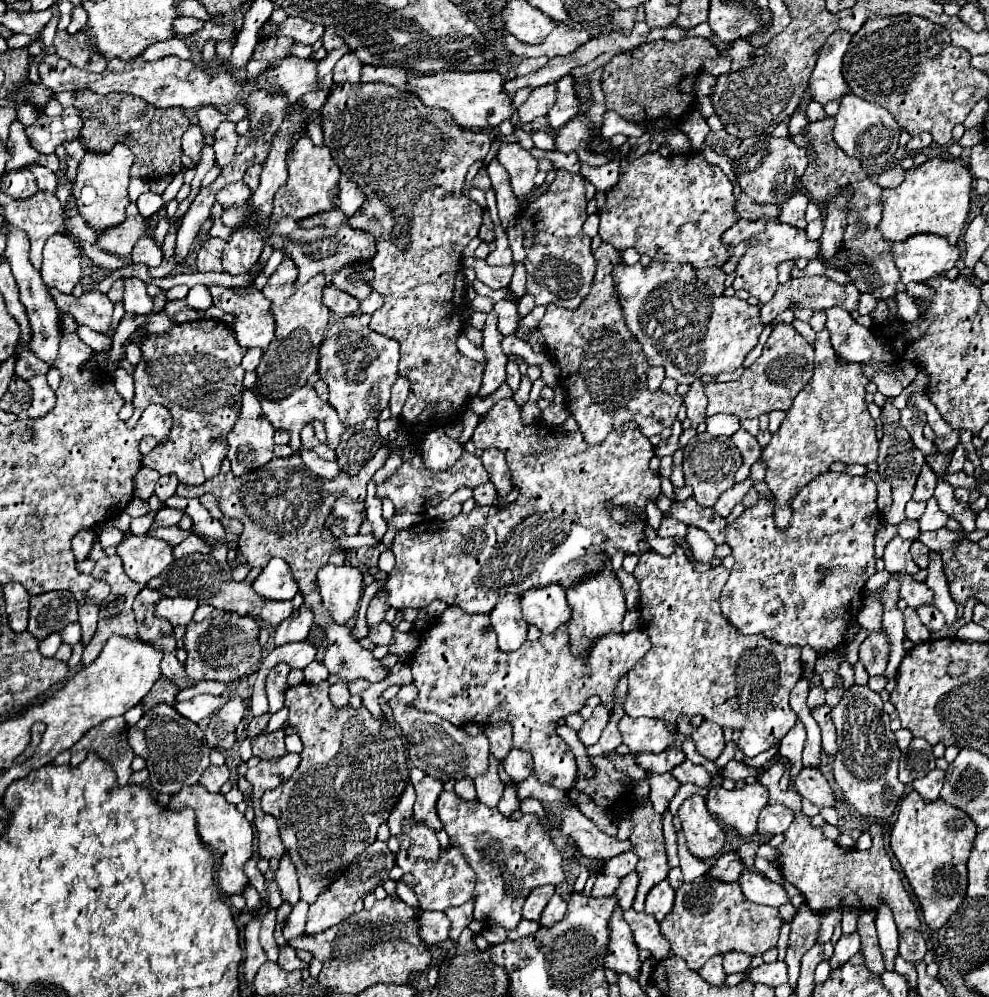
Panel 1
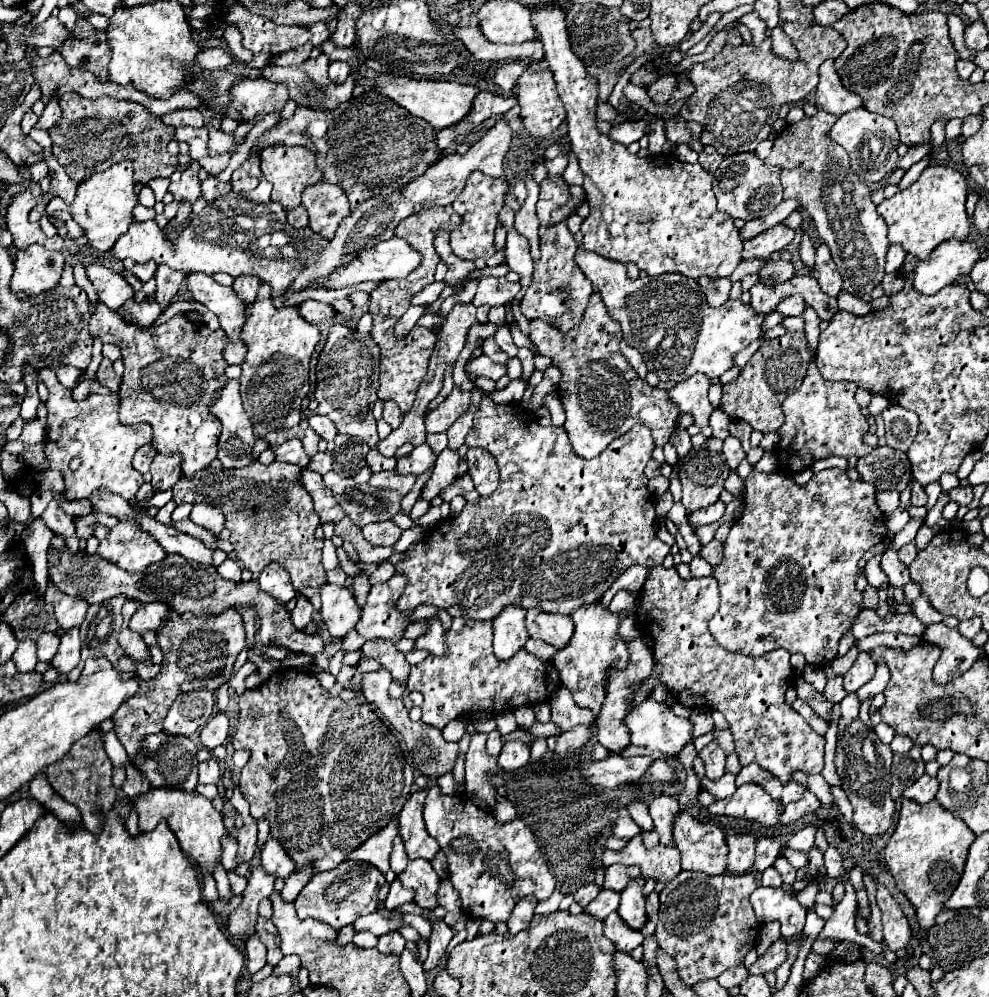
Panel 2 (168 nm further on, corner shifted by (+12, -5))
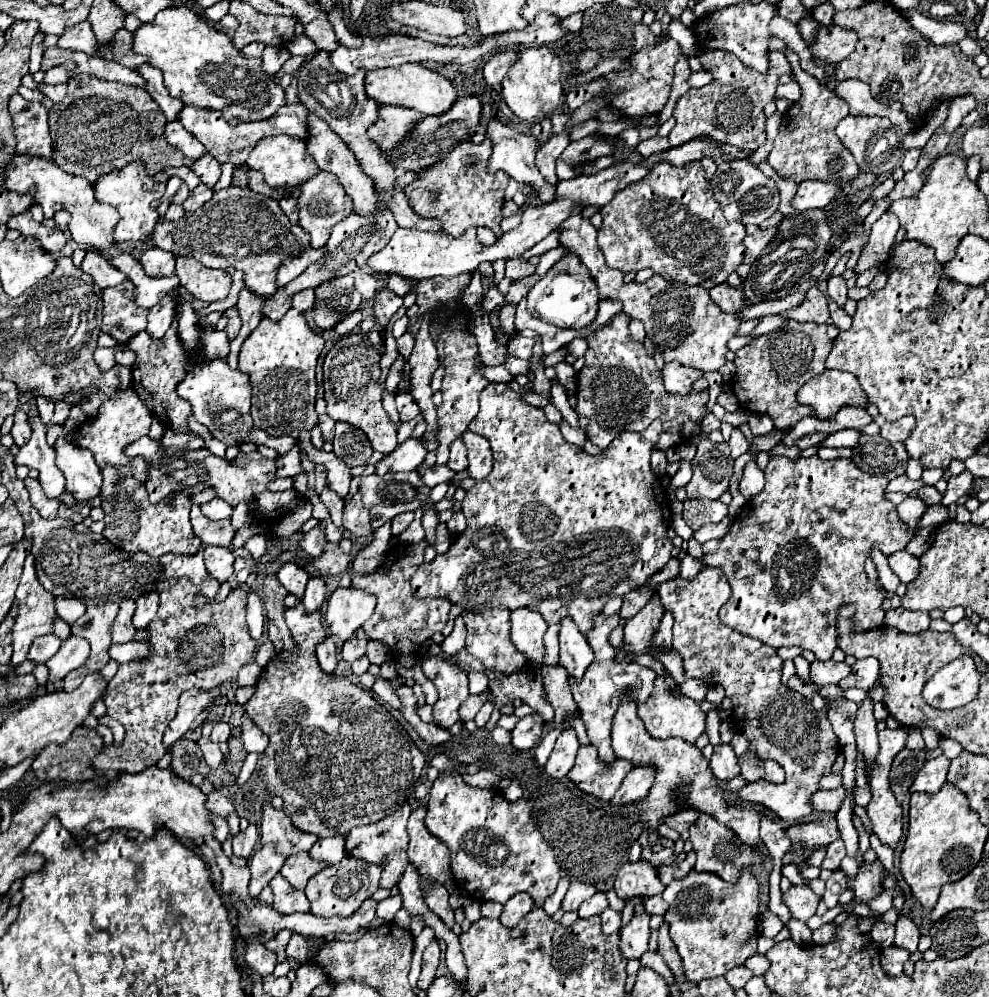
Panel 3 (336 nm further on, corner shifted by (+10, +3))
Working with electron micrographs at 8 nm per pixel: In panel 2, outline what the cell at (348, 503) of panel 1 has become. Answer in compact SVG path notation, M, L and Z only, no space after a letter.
M302 469L302 483L306 485L306 491L310 491L310 495L314 499L314 509L320 515L322 523L336 525L346 517L344 509L338 507L338 503L332 497L332 491L324 485L324 481L318 473L314 473L310 469Z

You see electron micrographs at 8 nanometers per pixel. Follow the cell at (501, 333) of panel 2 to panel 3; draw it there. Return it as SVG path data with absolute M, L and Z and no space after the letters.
M514 337L514 339L508 343L510 355L514 355L514 357L518 357L518 359L530 359L530 357L532 357L532 349L534 349L534 339Z

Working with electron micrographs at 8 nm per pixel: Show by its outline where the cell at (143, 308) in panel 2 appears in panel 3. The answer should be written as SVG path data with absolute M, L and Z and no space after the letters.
M122 281L118 287L104 291L104 325L102 331L110 333L118 345L128 343L134 335L146 329L148 311L134 305L134 285Z

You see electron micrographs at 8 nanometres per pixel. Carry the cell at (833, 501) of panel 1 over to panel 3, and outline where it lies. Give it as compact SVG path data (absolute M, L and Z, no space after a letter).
M818 455L810 459L770 457L764 471L766 487L760 495L746 501L742 513L734 517L730 531L722 537L720 545L702 557L704 565L720 567L730 585L732 597L720 609L720 621L748 637L778 649L782 645L798 645L808 649L820 661L828 661L836 645L836 613L842 603L854 603L858 613L854 615L856 629L872 629L884 623L882 601L886 589L880 583L872 583L864 563L872 549L890 557L896 551L906 549L910 539L924 527L938 527L948 519L946 505L930 505L920 517L918 525L910 529L900 521L896 507L884 499L888 479L864 473L852 459L824 461Z

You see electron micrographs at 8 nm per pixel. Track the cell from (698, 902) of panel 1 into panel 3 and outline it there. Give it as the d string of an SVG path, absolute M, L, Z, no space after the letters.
M694 871L690 877L672 881L662 897L670 905L664 919L670 925L670 937L682 957L688 981L722 977L756 953L758 881L750 871L744 871L736 885L728 885L712 873Z

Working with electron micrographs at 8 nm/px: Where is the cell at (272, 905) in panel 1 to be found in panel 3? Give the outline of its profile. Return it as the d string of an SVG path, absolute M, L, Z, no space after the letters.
M264 845L260 851L256 851L250 859L252 879L250 879L250 897L258 897L260 891L274 879L276 873L280 873L282 865L286 861L286 855L282 857L276 853L276 845Z

